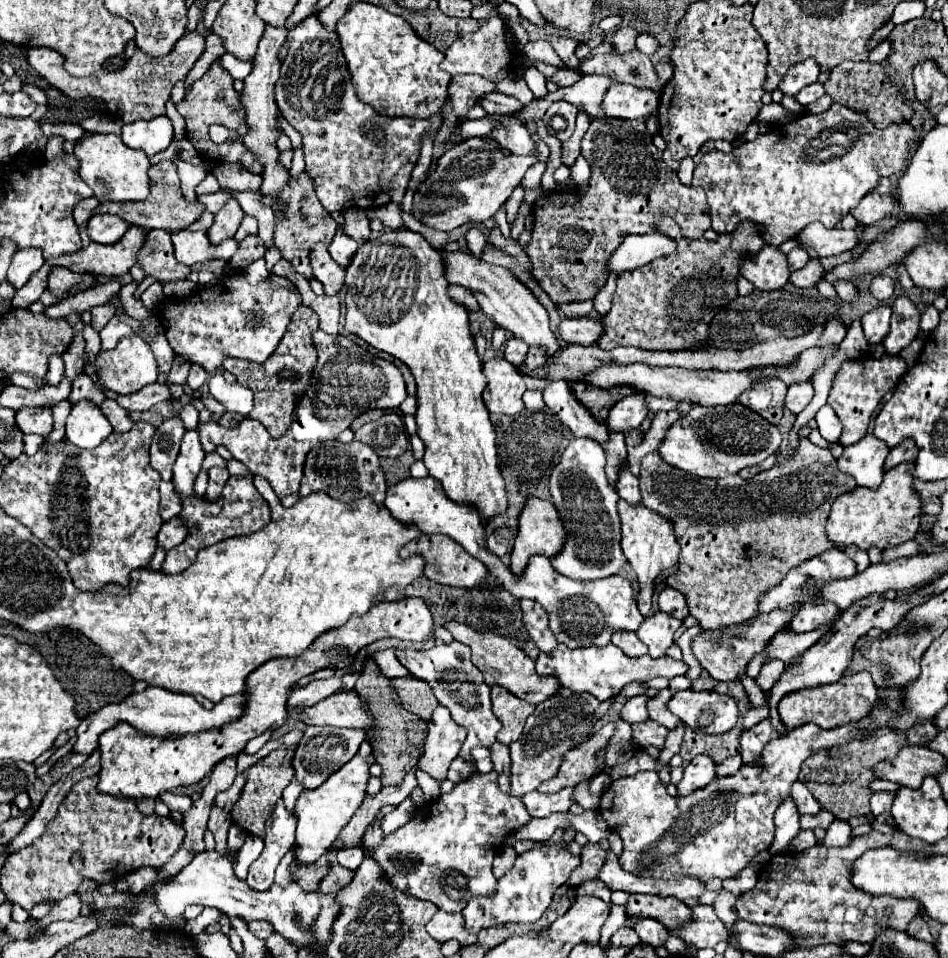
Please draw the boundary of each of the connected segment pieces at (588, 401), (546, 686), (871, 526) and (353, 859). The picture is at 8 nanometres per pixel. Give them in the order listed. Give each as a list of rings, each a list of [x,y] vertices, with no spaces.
[[[574,382],[574,394],[576,398],[598,418],[598,422],[606,420],[608,410],[622,398],[638,394],[636,390],[630,390],[628,386],[614,386],[614,390],[598,390],[598,386],[590,386],[590,382]]]
[[[446,622],[446,628],[450,630],[450,634],[454,636],[454,640],[464,642],[472,648],[472,662],[480,668],[480,672],[484,674],[484,682],[494,686],[500,684],[504,688],[508,688],[512,694],[518,694],[518,698],[530,702],[530,704],[540,704],[542,700],[554,696],[560,690],[558,680],[552,676],[538,676],[534,670],[534,660],[526,656],[524,650],[520,650],[518,646],[514,646],[510,640],[498,636],[498,634],[482,634],[472,630],[466,624],[460,622]]]
[[[914,460],[898,464],[884,474],[884,482],[878,490],[866,490],[864,486],[862,488],[858,486],[854,488],[854,492],[846,492],[838,496],[826,524],[828,538],[838,548],[856,544],[862,550],[868,550],[870,546],[878,546],[884,550],[914,538],[920,528],[922,500],[912,486],[914,480],[914,476],[910,474],[912,468],[914,468]]]
[[[360,846],[338,850],[338,864],[340,864],[340,866],[344,866],[344,868],[356,870],[356,868],[360,866],[362,858],[364,858],[364,852],[362,852],[362,848],[360,848]]]

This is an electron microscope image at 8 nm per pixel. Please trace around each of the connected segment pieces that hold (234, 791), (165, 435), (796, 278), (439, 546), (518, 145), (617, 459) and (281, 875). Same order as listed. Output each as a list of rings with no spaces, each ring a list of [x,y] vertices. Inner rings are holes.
[[[246,770],[240,772],[240,774],[236,774],[232,786],[226,788],[226,790],[222,790],[222,792],[216,796],[216,802],[214,802],[214,804],[216,804],[218,808],[230,812],[232,806],[234,806],[234,802],[238,800],[238,794],[242,794],[242,786],[244,786],[244,784],[246,784]]]
[[[176,416],[176,418],[164,420],[152,438],[150,458],[152,458],[152,466],[160,472],[162,480],[172,478],[172,466],[176,462],[184,434],[186,434],[186,428],[182,420]]]
[[[812,258],[804,268],[796,270],[790,274],[790,282],[794,286],[800,286],[800,288],[808,288],[808,286],[814,286],[824,274],[824,268],[820,264],[818,258]]]
[[[426,534],[426,536],[420,536],[416,540],[412,540],[410,544],[406,544],[402,550],[400,550],[402,558],[410,556],[410,554],[420,554],[424,556],[426,560],[426,568],[424,568],[424,576],[430,578],[432,582],[438,582],[438,584],[446,584],[446,586],[456,586],[456,588],[474,588],[478,584],[482,584],[486,580],[486,566],[466,554],[466,550],[462,550],[462,546],[458,546],[452,538],[446,538],[442,534]]]
[[[504,120],[502,126],[494,128],[494,138],[514,154],[534,154],[534,140],[520,122]]]
[[[610,432],[610,438],[612,440],[606,446],[606,458],[608,458],[606,474],[608,474],[610,482],[614,484],[616,482],[616,476],[618,476],[618,466],[626,460],[626,444],[624,444],[624,434]]]
[[[287,852],[276,869],[274,882],[282,887],[287,886],[292,882],[289,865],[293,861],[293,857],[294,852]]]

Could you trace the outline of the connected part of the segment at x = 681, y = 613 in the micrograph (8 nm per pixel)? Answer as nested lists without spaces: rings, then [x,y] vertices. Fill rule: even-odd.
[[[666,588],[660,592],[658,606],[662,612],[666,612],[674,618],[680,618],[680,620],[684,620],[690,614],[690,610],[686,610],[686,596],[678,594],[678,590],[674,590],[674,588]]]

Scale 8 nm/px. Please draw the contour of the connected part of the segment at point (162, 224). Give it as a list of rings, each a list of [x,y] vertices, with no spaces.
[[[160,162],[160,164],[152,166],[150,168],[150,182],[152,182],[152,188],[150,188],[152,192],[146,200],[142,200],[142,202],[106,202],[106,204],[100,204],[94,210],[94,214],[110,212],[110,214],[120,216],[128,224],[142,226],[148,230],[162,228],[168,232],[180,232],[180,230],[188,228],[190,224],[194,224],[200,218],[200,214],[206,210],[202,206],[202,202],[198,202],[198,198],[194,202],[186,202],[186,198],[180,190],[180,178],[178,178],[178,170],[176,170],[174,162]]]

